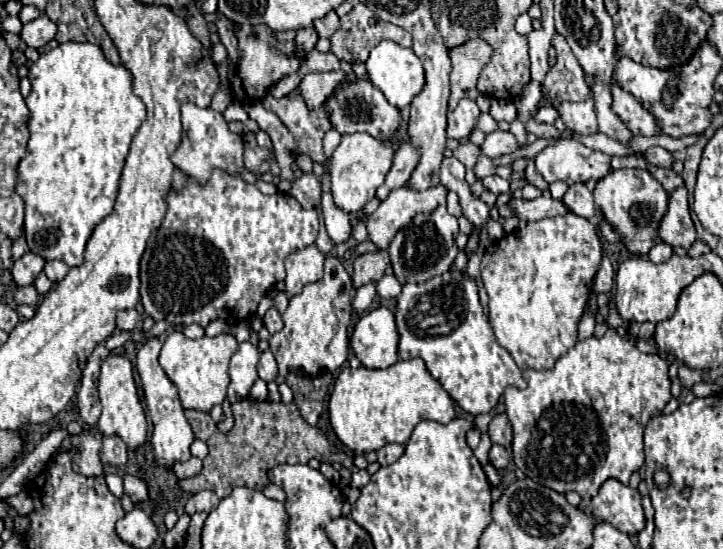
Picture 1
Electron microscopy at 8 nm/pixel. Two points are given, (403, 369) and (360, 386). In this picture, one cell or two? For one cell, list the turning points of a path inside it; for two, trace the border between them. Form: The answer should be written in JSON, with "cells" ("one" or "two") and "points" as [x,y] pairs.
{"cells":"one","points":[[392,372],[388,378],[357,386]]}

